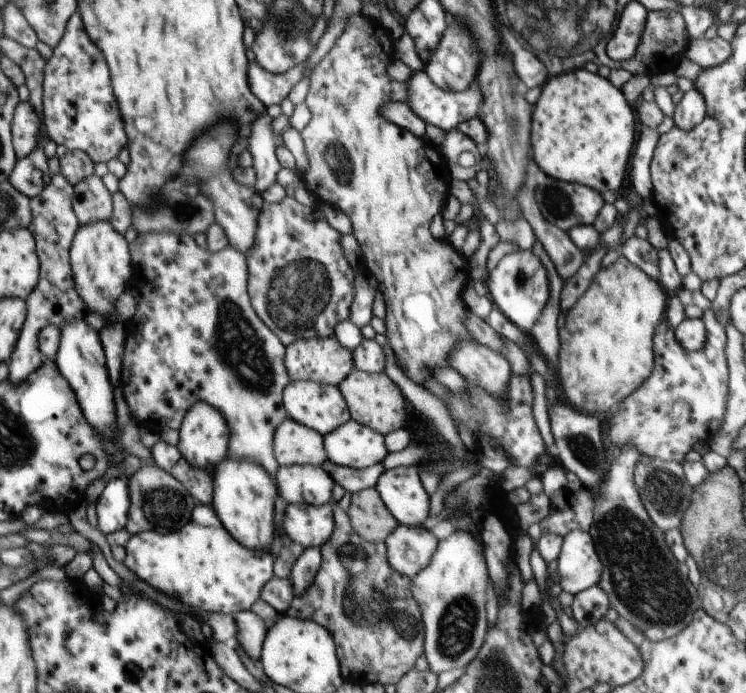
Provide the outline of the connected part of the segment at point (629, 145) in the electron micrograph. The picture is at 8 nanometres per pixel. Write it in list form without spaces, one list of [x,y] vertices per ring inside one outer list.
[[[572,68],[570,71],[559,74],[555,77],[549,77],[542,87],[542,96],[538,100],[538,104],[535,104],[536,110],[534,110],[533,121],[531,124],[531,139],[532,139],[532,160],[539,166],[540,170],[543,170],[548,176],[552,178],[560,178],[564,182],[574,182],[574,184],[586,184],[590,188],[597,190],[598,192],[604,193],[606,190],[610,192],[618,192],[624,178],[626,178],[626,170],[628,170],[628,160],[632,155],[636,136],[638,133],[638,122],[636,118],[636,112],[634,107],[626,100],[624,93],[621,89],[614,87],[609,79],[606,79],[598,73],[590,73],[586,69]]]

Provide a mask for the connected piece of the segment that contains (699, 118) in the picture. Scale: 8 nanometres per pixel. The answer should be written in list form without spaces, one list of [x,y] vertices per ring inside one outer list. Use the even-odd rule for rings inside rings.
[[[694,87],[685,92],[681,101],[675,105],[672,118],[678,128],[691,131],[704,120],[706,113],[707,106],[704,97]]]

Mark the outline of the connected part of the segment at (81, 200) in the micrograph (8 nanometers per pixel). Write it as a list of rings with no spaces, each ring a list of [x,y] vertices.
[[[95,174],[74,186],[73,209],[79,224],[108,221],[112,214],[112,195],[102,179]]]

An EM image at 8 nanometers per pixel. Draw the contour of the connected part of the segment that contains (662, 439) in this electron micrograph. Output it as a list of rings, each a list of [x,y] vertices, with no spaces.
[[[706,309],[701,316],[702,320],[707,326],[707,339],[704,343],[704,346],[699,351],[690,352],[687,351],[675,337],[675,329],[669,325],[669,322],[666,319],[662,319],[659,322],[659,325],[655,328],[655,333],[653,336],[653,359],[654,366],[650,376],[632,393],[630,396],[627,396],[620,405],[608,416],[608,424],[610,432],[610,440],[618,446],[624,445],[634,445],[638,452],[641,455],[657,458],[663,461],[676,461],[679,463],[684,462],[684,458],[690,450],[694,450],[697,443],[704,444],[704,447],[709,448],[709,443],[716,433],[723,427],[725,421],[725,414],[727,411],[727,402],[729,397],[729,366],[727,365],[726,358],[726,345],[727,345],[727,334],[725,328],[718,322],[715,312],[711,309]]]

